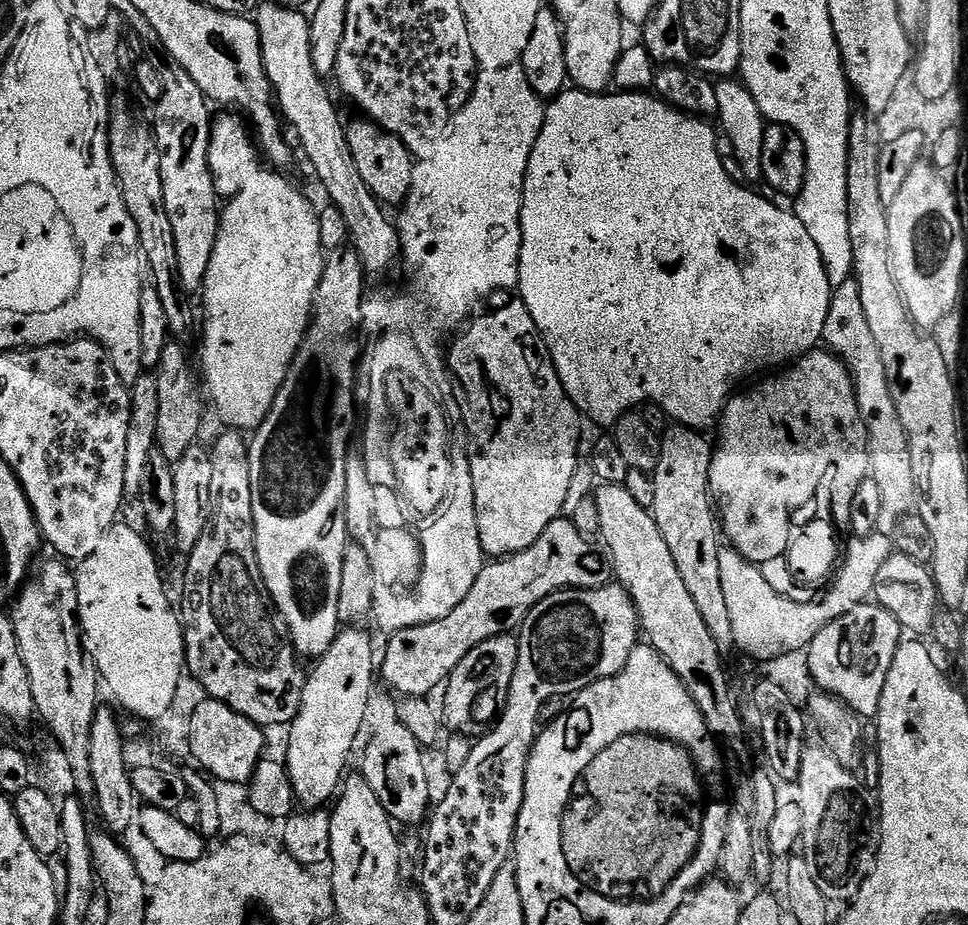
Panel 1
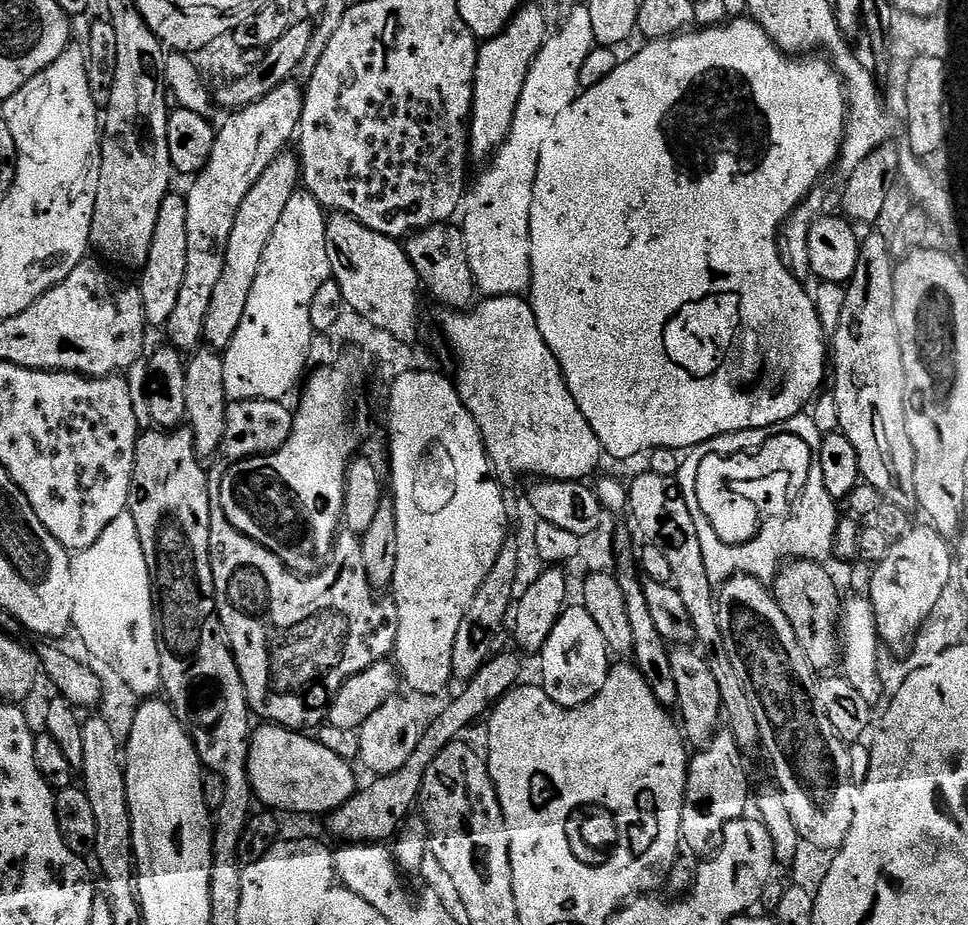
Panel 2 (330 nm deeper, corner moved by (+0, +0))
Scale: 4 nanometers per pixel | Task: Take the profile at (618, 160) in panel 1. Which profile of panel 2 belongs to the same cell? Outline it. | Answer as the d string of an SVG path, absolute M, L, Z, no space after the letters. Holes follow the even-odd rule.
M751 18L729 19L723 26L689 30L679 36L673 36L670 40L654 40L643 46L645 48L637 56L620 62L604 81L598 82L593 88L581 91L574 103L560 115L558 122L554 122L554 130L550 130L550 138L546 138L542 154L538 158L538 174L534 178L534 202L530 202L530 254L532 255L530 303L534 310L534 318L538 322L538 330L542 330L542 338L546 338L546 346L550 346L562 370L566 386L570 394L574 394L578 410L582 410L586 422L590 422L590 430L594 430L601 449L616 448L620 456L640 456L643 452L654 451L655 448L696 450L720 438L716 436L728 436L731 432L742 434L751 428L772 428L775 424L784 424L790 418L801 415L813 403L814 397L821 391L819 388L824 380L824 363L826 365L829 363L830 348L827 343L824 345L826 333L818 318L813 293L807 292L804 289L805 285L792 275L792 269L788 267L782 255L780 239L782 229L788 223L788 217L813 195L812 187L839 161L840 147L844 145L844 130L848 126L850 115L846 81L827 59L793 58L781 52L768 37L766 30L762 30L762 26Z

